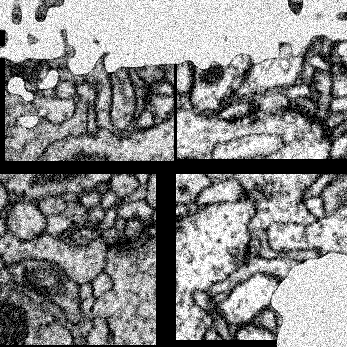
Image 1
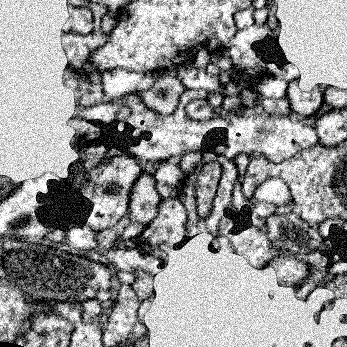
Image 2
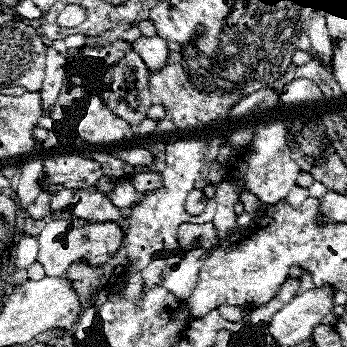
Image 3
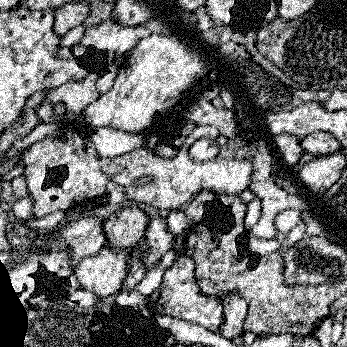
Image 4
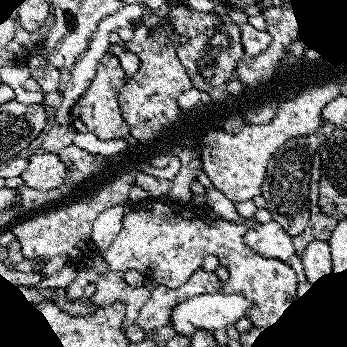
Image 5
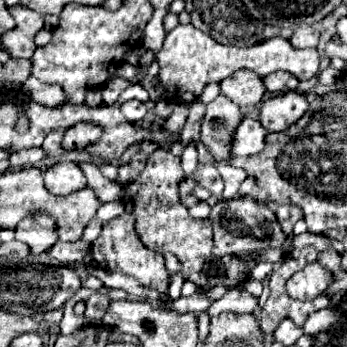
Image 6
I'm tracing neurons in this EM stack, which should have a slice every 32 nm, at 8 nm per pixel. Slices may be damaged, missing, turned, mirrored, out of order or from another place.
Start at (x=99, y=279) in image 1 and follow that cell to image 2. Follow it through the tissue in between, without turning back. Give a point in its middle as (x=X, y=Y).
(x=243, y=19)

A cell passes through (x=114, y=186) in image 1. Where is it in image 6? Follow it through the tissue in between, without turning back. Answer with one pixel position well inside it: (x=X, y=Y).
(x=134, y=110)

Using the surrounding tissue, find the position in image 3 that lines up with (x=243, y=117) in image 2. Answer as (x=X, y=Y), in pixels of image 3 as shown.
(x=207, y=153)

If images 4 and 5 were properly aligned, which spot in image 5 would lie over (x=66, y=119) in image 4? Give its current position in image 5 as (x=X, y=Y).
(x=86, y=275)

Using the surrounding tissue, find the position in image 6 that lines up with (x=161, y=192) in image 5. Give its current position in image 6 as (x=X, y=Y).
(x=114, y=82)

